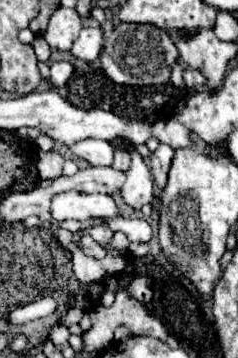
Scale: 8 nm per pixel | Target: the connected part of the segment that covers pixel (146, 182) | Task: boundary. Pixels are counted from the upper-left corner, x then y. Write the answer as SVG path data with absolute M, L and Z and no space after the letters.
M128 147L128 151L132 157L132 163L130 163L130 169L126 171L126 181L120 191L124 201L138 211L142 205L154 199L154 177L148 165L144 163L144 159L140 157L140 153L134 147Z

